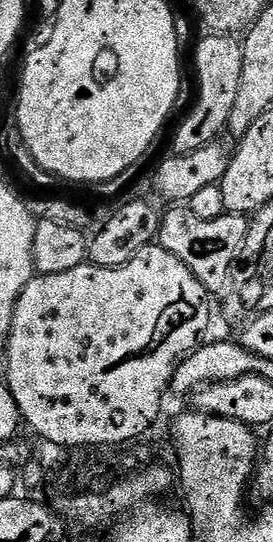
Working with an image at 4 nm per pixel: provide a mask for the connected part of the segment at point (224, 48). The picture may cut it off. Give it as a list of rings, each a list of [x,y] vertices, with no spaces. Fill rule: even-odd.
[[[207,34],[195,48],[195,76],[199,79],[199,101],[195,109],[183,120],[183,125],[175,132],[176,153],[201,150],[201,146],[212,143],[218,132],[227,126],[229,110],[237,99],[237,86],[241,86],[241,62],[243,45],[231,34]]]

